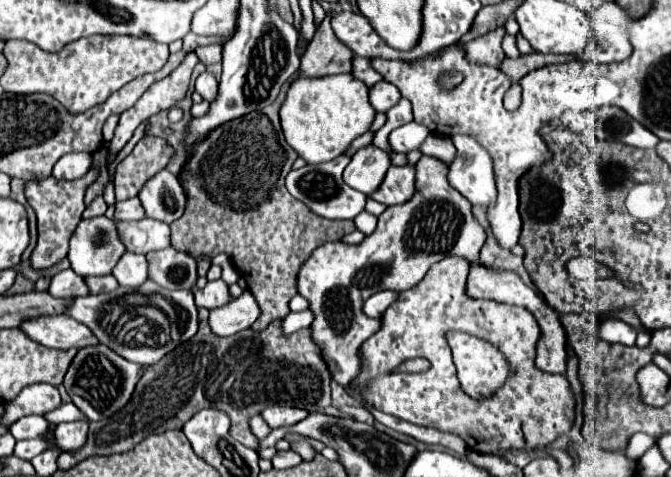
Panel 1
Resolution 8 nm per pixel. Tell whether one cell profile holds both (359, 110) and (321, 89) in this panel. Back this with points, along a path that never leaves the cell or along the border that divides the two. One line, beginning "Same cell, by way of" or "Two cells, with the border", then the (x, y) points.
Same cell, by way of (362, 107), (335, 90)

